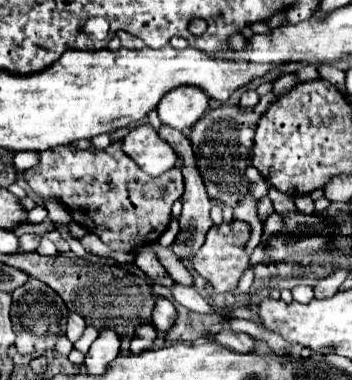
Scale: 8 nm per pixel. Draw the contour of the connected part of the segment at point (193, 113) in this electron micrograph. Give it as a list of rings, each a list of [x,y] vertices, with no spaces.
[[[178,86],[178,90],[170,90],[170,94],[160,100],[158,116],[164,124],[184,130],[206,114],[208,104],[210,98],[206,98],[198,86]]]

